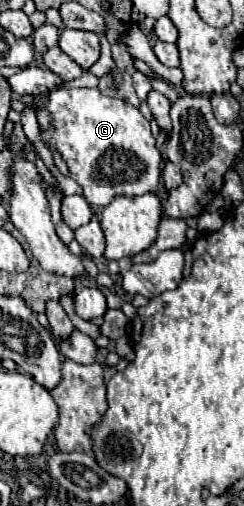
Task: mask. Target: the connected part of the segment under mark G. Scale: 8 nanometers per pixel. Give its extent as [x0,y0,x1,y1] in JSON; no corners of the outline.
[37,88,163,206]

